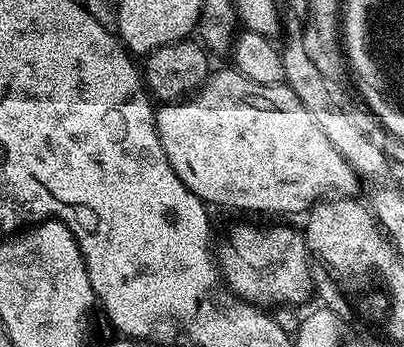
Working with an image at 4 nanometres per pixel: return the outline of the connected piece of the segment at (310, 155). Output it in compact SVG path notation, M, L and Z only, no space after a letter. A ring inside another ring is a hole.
M227 68L220 69L217 73L216 70L209 72L203 85L187 99L164 103L156 109L156 130L158 139L162 139L162 151L166 151L166 159L170 159L170 167L174 167L174 175L178 175L178 179L182 179L182 183L186 183L186 187L190 187L190 191L194 191L194 195L198 195L200 201L212 207L221 205L224 209L245 209L248 213L300 213L304 215L318 201L330 197L356 197L359 194L360 185L362 186L361 178L354 171L354 167L350 167L350 163L342 159L334 143L326 139L326 134L322 132L322 127L318 127L314 115L310 115L310 111L302 107L302 99L294 95L291 87L283 83L279 85L254 83L236 72L235 68Z

